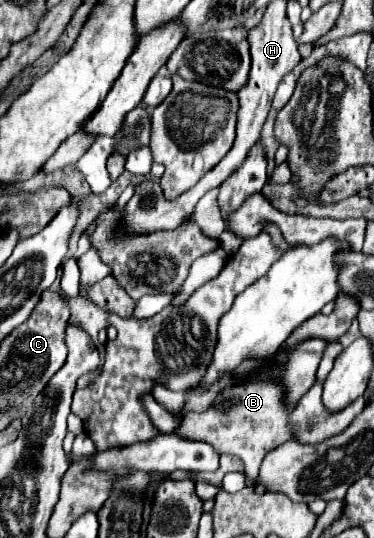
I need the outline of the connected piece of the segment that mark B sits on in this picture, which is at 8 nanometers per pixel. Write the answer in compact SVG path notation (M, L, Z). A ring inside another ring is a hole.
M268 378L248 380L222 390L208 412L184 414L178 434L186 436L188 440L202 440L214 446L218 454L238 456L244 462L244 472L248 474L248 478L256 478L262 458L270 450L292 438L292 432L288 428L288 414L292 412L292 408L286 408L282 400L284 390L276 382Z

